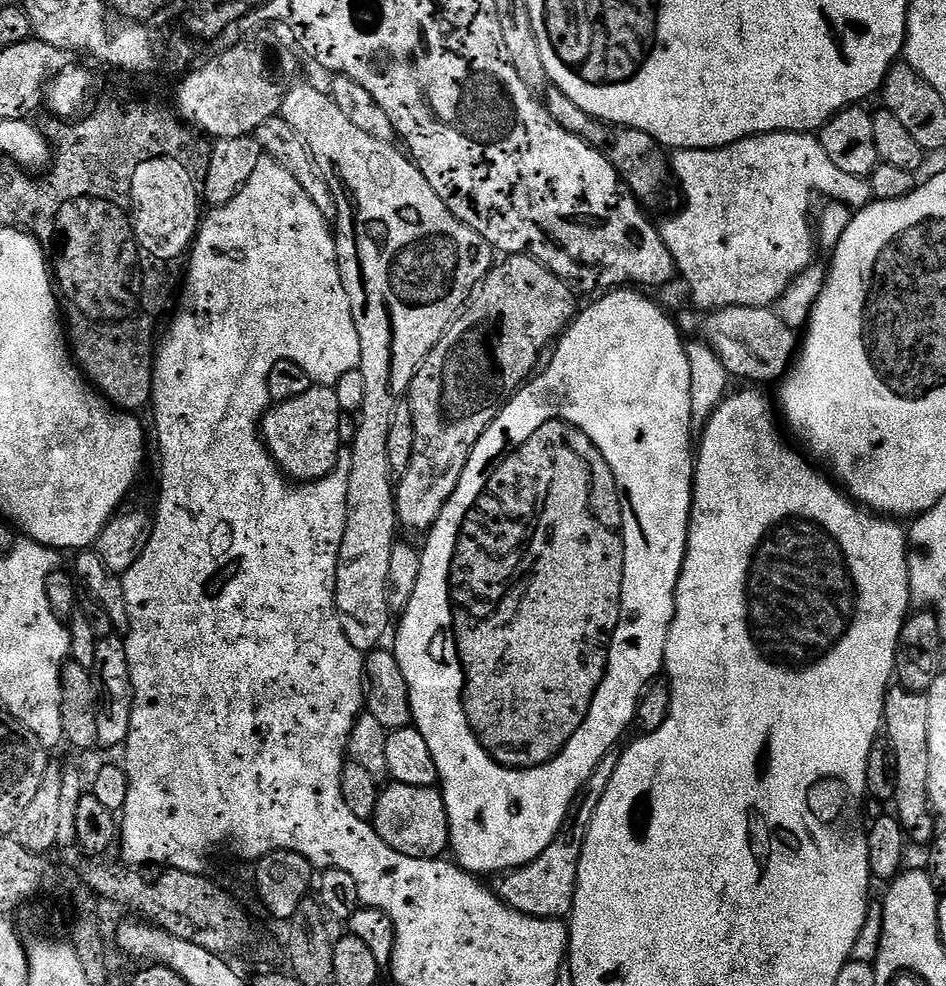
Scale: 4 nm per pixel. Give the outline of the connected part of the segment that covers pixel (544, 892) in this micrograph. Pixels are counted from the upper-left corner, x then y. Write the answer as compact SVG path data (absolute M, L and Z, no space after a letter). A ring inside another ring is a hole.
M619 747L611 748L606 758L598 762L594 774L590 774L582 790L578 790L568 816L564 820L564 825L561 826L554 842L550 842L550 846L546 846L546 850L542 850L542 854L538 854L534 862L512 869L501 879L504 881L501 882L500 888L498 887L498 895L511 908L527 916L537 916L543 920L571 917L578 878L578 862L582 858L584 845L584 831L588 829L594 818L594 810L598 810L598 802L602 802L602 794L606 794L606 786L610 786L610 778L614 778L614 770L618 767L620 753Z

